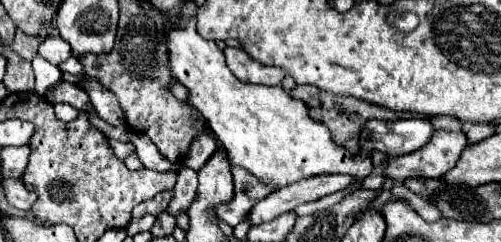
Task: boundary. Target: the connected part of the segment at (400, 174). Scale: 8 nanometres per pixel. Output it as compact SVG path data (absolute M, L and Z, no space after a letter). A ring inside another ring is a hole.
M435 130L435 138L431 138L431 142L423 146L423 150L405 154L403 158L391 158L385 174L387 178L395 178L397 182L413 176L443 176L457 164L465 148L467 136L463 132Z

